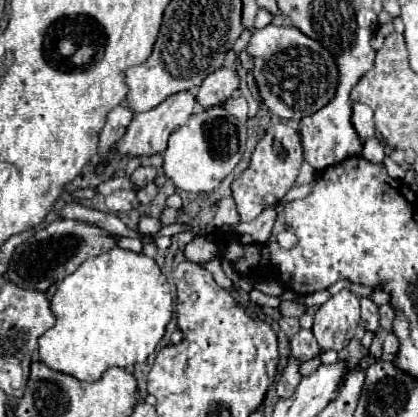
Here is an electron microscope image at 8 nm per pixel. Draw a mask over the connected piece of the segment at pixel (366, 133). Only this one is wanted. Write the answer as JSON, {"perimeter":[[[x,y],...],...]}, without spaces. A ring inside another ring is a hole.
{"perimeter":[[[353,103],[353,113],[351,113],[351,123],[361,139],[361,143],[365,143],[367,139],[371,139],[375,135],[375,125],[373,125],[373,111],[363,105],[363,103]]]}

